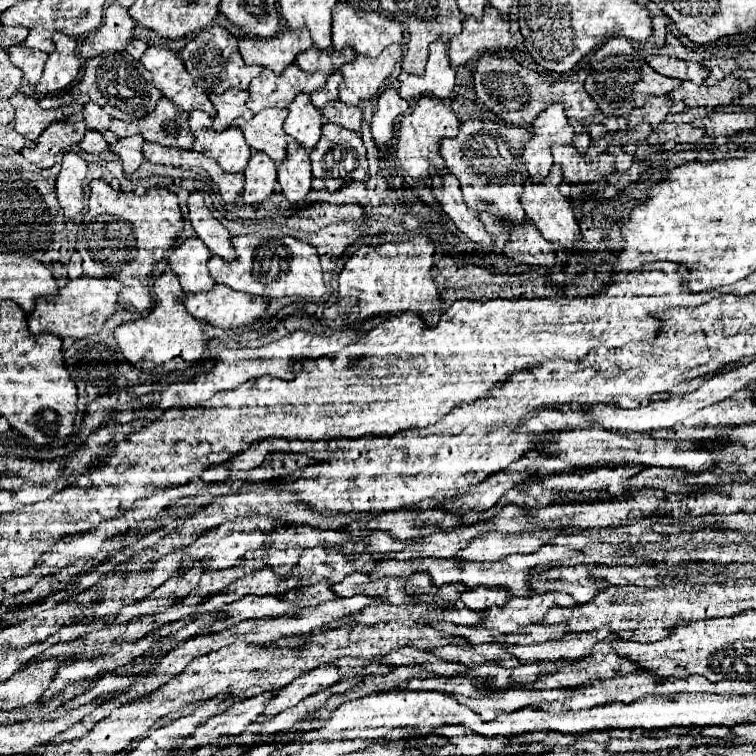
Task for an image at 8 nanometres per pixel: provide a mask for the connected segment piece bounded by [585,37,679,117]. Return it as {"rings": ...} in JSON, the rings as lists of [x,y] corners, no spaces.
{"rings":[[[619,37],[607,39],[589,61],[589,75],[585,79],[587,93],[595,99],[603,115],[629,115],[633,107],[641,107],[649,95],[667,95],[671,89],[679,87],[679,79],[663,77],[657,71],[653,71],[637,53],[637,49],[627,41]]]}

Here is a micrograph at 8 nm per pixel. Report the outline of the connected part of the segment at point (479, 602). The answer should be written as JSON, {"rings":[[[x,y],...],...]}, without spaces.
{"rings":[[[479,586],[461,593],[461,601],[465,603],[465,607],[475,611],[489,609],[491,605],[503,605],[507,599],[509,599],[507,591],[493,589],[493,587]]]}

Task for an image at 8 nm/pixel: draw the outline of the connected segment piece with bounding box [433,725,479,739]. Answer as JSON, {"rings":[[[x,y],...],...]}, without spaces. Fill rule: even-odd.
{"rings":[[[443,725],[435,729],[435,731],[433,731],[433,734],[437,736],[444,736],[451,739],[454,736],[463,736],[467,734],[479,734],[479,733],[475,733],[475,731],[471,731],[471,729],[463,727],[463,725]]]}

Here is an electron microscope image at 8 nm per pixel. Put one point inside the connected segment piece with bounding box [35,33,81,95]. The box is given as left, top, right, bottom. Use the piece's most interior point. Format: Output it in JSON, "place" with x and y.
{"place":[62,67]}

